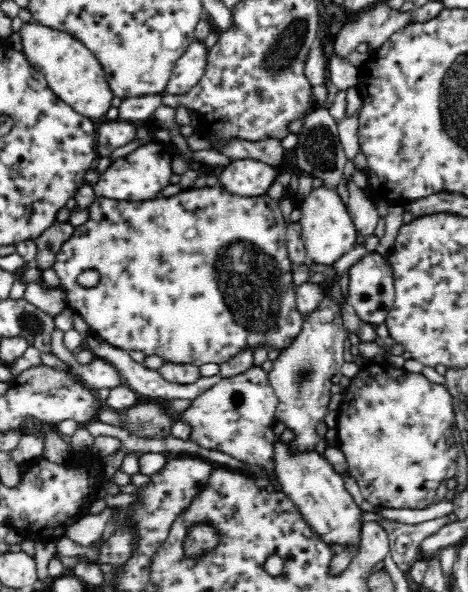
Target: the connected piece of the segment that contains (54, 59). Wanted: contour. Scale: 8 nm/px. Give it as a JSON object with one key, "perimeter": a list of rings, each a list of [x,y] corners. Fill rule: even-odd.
{"perimeter":[[[33,19],[23,23],[18,32],[23,46],[21,53],[33,69],[44,75],[50,89],[57,96],[81,115],[92,119],[106,115],[113,94],[105,80],[101,62],[81,41],[63,29],[49,28]]]}

